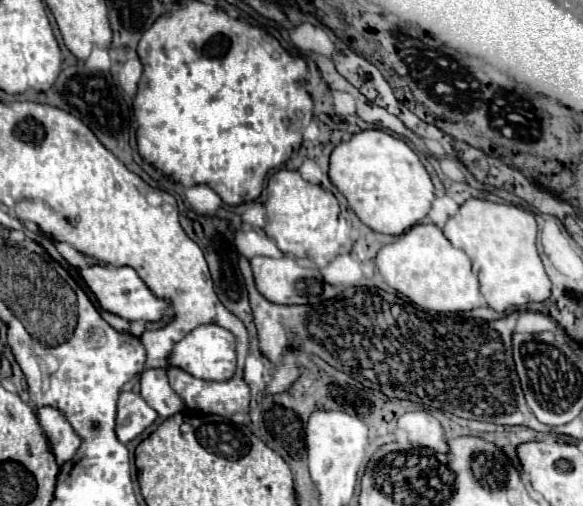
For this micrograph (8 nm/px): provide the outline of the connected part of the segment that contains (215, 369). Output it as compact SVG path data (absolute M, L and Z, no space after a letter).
M204 324L192 330L180 344L176 344L172 352L172 366L184 368L188 374L202 378L202 380L228 380L236 372L236 352L234 352L234 336L226 328L216 324Z

